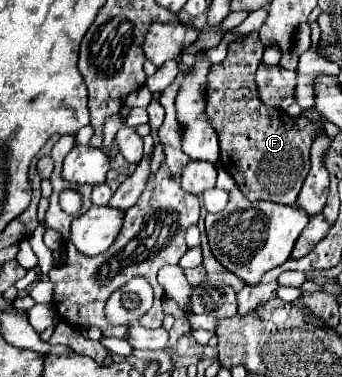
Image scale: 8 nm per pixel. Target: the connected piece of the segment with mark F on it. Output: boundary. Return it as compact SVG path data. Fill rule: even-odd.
M250 33L250 37L244 43L232 43L228 47L228 55L222 63L212 65L208 71L208 89L206 89L206 115L210 119L210 125L216 129L220 139L220 155L224 169L234 177L238 189L244 193L248 201L274 201L284 205L294 205L296 197L302 189L302 183L310 169L310 145L312 137L320 129L324 129L322 123L314 123L300 117L290 117L284 111L276 107L268 107L258 97L254 73L262 59L264 47L260 45L258 33Z

